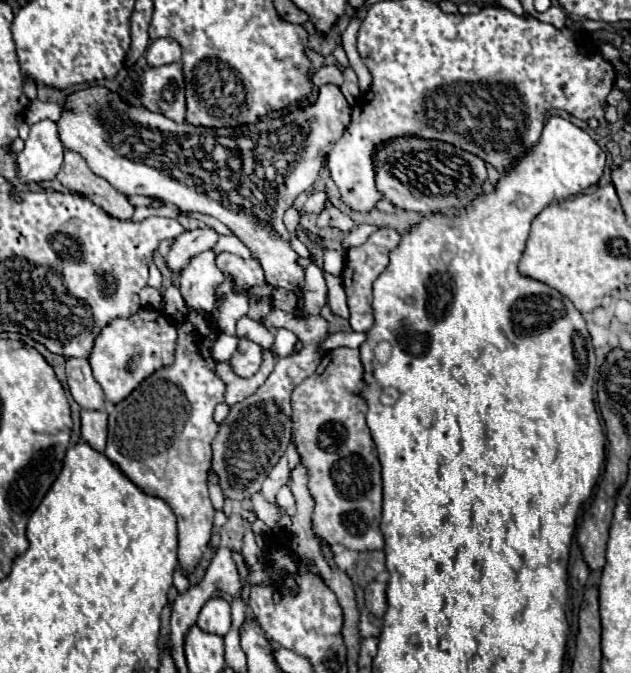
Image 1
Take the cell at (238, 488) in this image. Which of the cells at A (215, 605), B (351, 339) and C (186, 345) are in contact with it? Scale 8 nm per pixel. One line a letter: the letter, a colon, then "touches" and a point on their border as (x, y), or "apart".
A: apart
B: touches (321, 343)
C: touches (211, 448)

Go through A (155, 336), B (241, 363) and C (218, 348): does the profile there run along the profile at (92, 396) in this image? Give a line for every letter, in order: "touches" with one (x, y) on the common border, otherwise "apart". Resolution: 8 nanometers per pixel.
A: touches (97, 381)
B: apart
C: apart

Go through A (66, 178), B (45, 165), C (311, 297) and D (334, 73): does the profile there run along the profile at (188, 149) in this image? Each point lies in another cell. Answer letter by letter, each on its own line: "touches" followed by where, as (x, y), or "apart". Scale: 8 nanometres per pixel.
A: touches (95, 173)
B: touches (58, 136)
C: touches (304, 278)
D: touches (330, 83)

